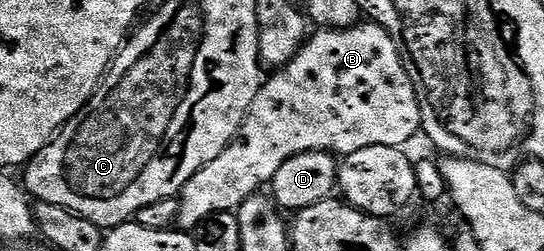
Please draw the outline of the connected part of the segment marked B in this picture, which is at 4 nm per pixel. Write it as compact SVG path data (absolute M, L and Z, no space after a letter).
M359 21L352 27L344 29L318 29L313 32L303 42L302 47L292 57L286 67L281 67L280 70L273 72L263 82L262 88L256 93L256 97L252 101L252 105L248 109L248 113L242 122L242 128L238 130L238 135L229 145L222 150L220 157L216 157L212 161L208 161L208 165L204 165L189 181L182 186L182 190L178 195L178 222L177 226L181 230L190 233L195 227L200 226L208 217L212 217L216 213L224 213L225 211L237 212L239 205L248 197L257 194L265 185L273 180L274 174L280 169L280 165L284 165L284 161L288 161L288 157L296 157L305 151L328 151L335 157L345 157L356 153L360 149L368 149L372 145L384 145L385 147L405 148L406 142L413 137L414 134L419 134L422 131L422 114L420 113L420 105L416 97L416 89L412 85L412 81L408 77L408 73L402 64L402 55L398 51L396 41L392 41L392 37L378 23L369 21Z

